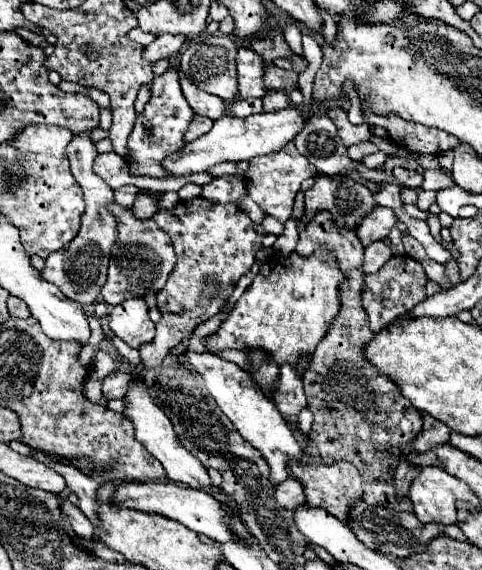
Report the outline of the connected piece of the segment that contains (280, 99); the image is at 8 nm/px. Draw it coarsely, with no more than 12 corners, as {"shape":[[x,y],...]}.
{"shape":[[269,92],[263,98],[263,112],[287,108],[289,96]]}

